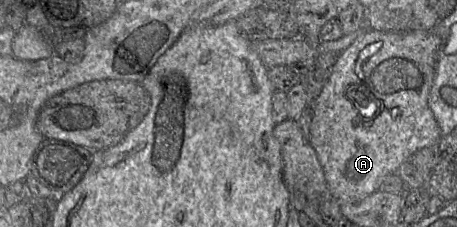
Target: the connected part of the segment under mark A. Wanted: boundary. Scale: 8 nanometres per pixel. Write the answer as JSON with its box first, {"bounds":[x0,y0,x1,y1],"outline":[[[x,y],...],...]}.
{"bounds":[309,29,441,203],"outline":[[[367,29],[361,32],[357,39],[345,51],[339,54],[329,80],[323,87],[320,95],[313,100],[315,114],[311,129],[309,130],[309,142],[316,151],[331,193],[340,202],[356,203],[373,192],[380,190],[384,178],[389,174],[396,173],[399,166],[411,155],[425,147],[437,145],[441,137],[441,129],[434,113],[429,107],[428,98],[436,73],[440,44],[441,39],[434,30],[383,32]]]}

